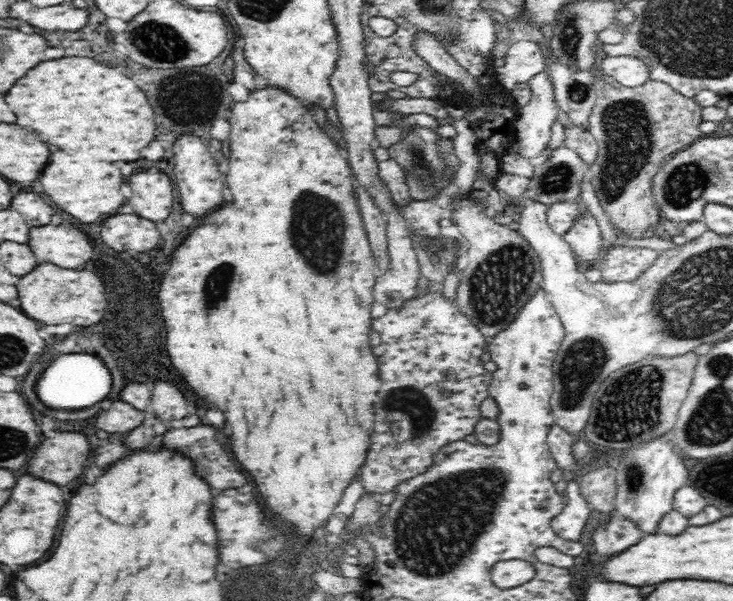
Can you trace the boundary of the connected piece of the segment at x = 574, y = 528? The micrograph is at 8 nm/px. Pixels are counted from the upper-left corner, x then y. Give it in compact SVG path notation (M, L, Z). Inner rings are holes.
M568 481L564 495L566 506L558 516L552 518L551 527L558 538L579 542L586 522L592 518L592 508L581 495L578 481Z

